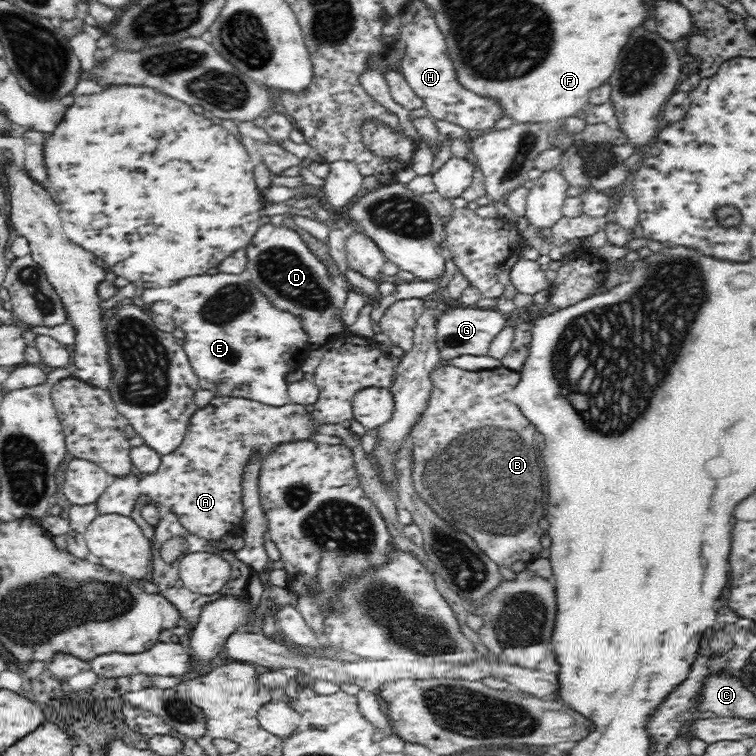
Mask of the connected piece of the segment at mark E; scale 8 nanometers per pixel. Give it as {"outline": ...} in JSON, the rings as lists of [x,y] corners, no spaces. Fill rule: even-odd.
{"outline":[[[246,273],[202,274],[177,281],[174,286],[148,288],[141,295],[143,302],[150,304],[156,315],[173,317],[177,327],[186,333],[181,343],[199,378],[201,389],[208,389],[216,396],[240,396],[270,406],[290,403],[285,376],[313,350],[307,342],[300,319],[274,308],[268,299],[247,279]]]}

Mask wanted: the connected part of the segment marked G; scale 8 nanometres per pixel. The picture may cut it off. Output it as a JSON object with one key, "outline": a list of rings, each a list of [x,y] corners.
{"outline":[[[449,305],[440,306],[440,311],[440,316],[436,318],[436,345],[442,363],[462,354],[487,354],[492,339],[506,327],[506,317],[490,308]]]}

